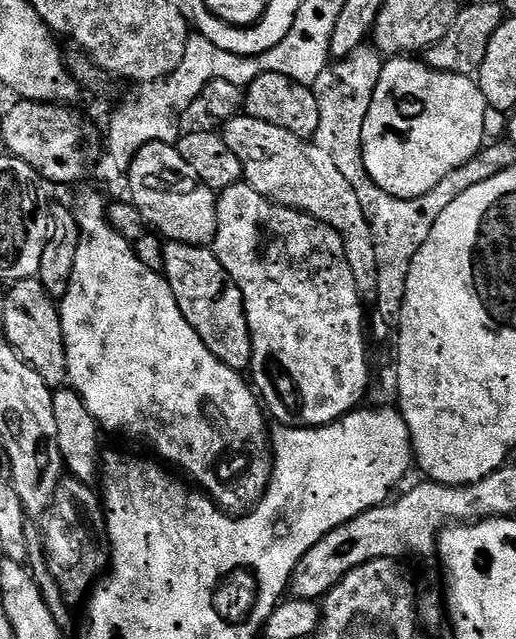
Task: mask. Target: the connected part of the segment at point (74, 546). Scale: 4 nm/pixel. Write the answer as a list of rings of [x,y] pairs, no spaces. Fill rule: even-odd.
[[[60,480],[41,529],[47,565],[53,578],[57,578],[57,586],[61,586],[64,600],[72,606],[82,605],[111,563],[111,542],[107,539],[107,518],[100,493],[82,480]]]

